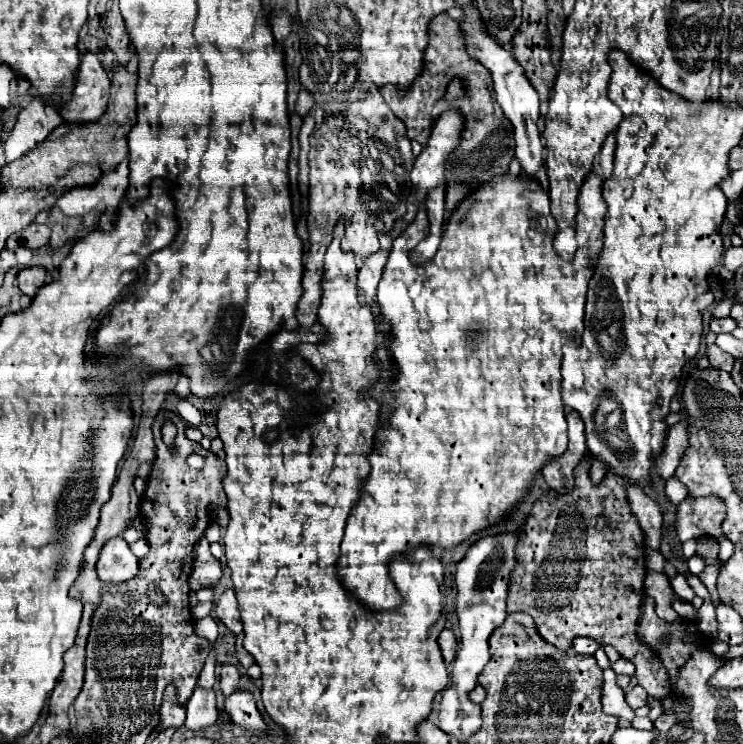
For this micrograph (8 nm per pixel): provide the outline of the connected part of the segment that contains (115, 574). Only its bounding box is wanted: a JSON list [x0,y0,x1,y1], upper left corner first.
[96,538,138,584]

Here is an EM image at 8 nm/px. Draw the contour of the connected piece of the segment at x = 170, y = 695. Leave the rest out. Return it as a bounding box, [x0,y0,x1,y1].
[156,686,186,728]

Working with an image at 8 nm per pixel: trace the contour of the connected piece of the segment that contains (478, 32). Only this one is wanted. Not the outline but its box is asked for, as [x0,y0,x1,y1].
[460,2,544,176]

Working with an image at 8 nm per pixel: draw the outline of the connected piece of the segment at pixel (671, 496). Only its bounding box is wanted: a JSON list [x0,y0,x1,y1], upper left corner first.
[666,478,688,506]

